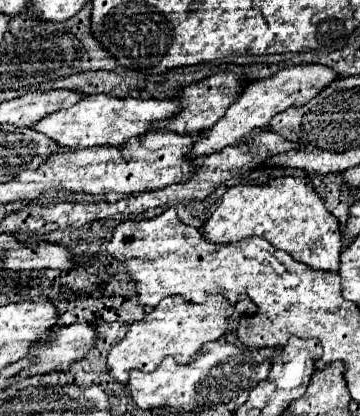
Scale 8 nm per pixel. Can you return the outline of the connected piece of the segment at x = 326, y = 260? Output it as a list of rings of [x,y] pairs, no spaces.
[[[276,178],[264,186],[232,186],[220,206],[204,224],[204,236],[212,242],[238,242],[248,236],[262,236],[274,248],[288,252],[294,260],[314,270],[338,272],[342,234],[338,220],[326,210],[314,188],[304,178]]]

